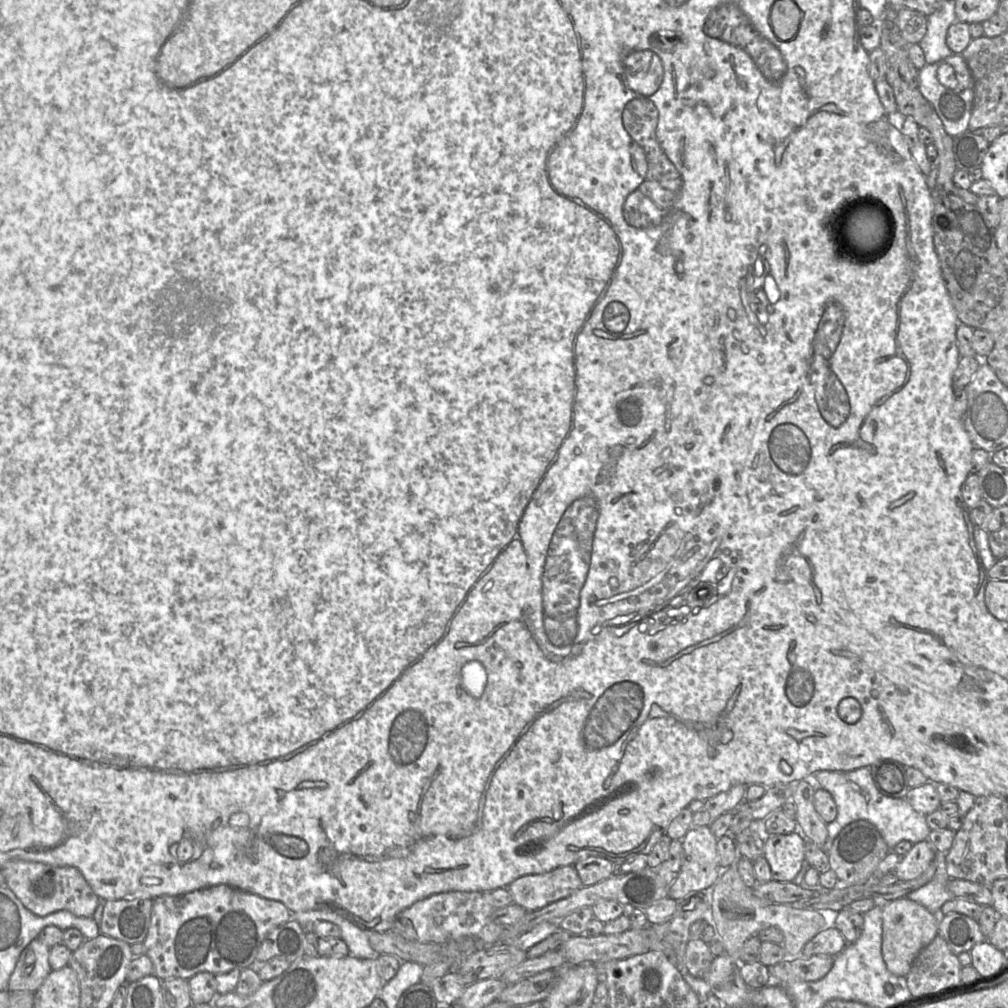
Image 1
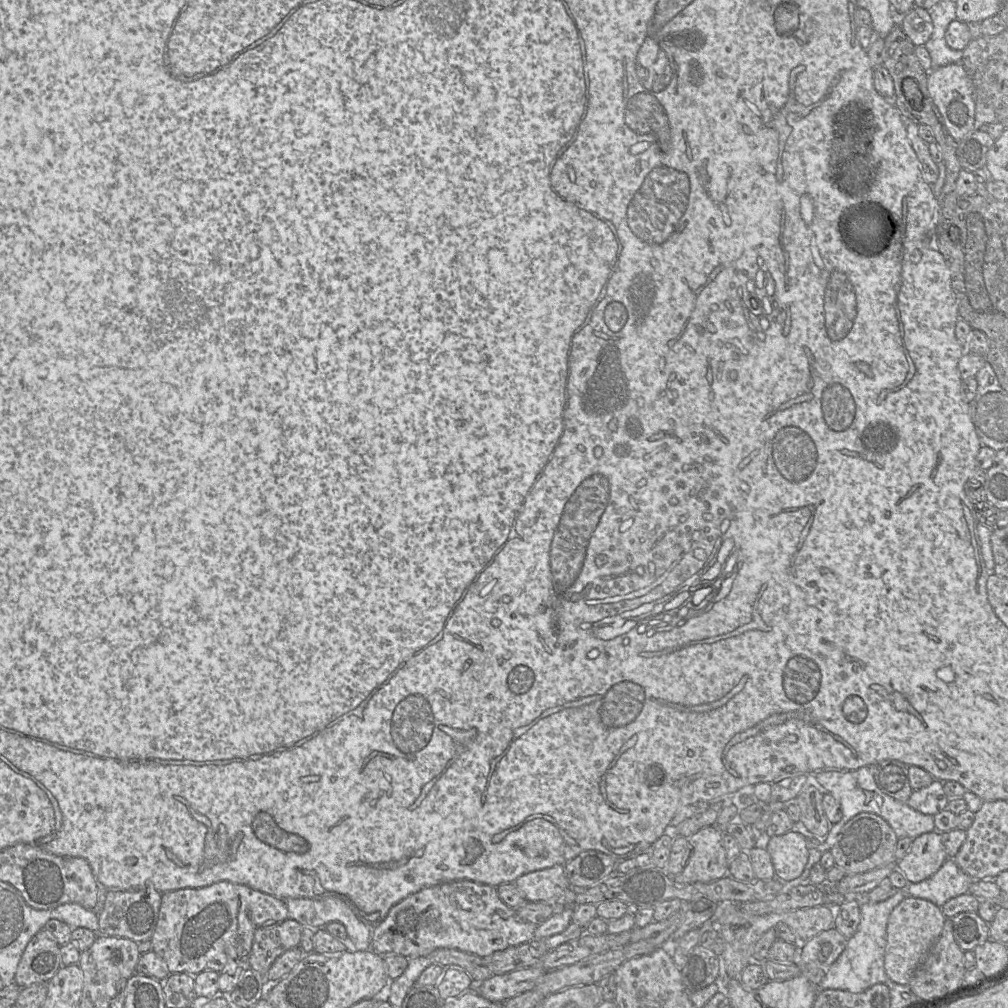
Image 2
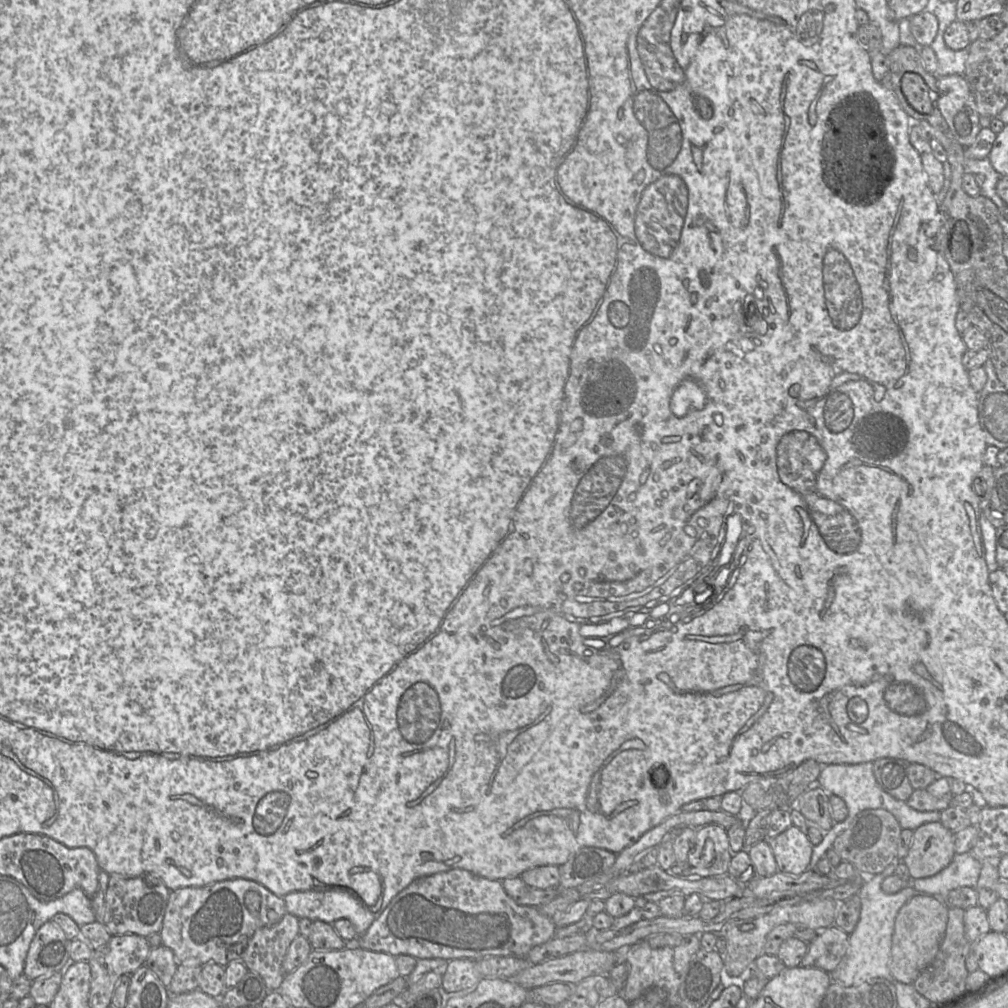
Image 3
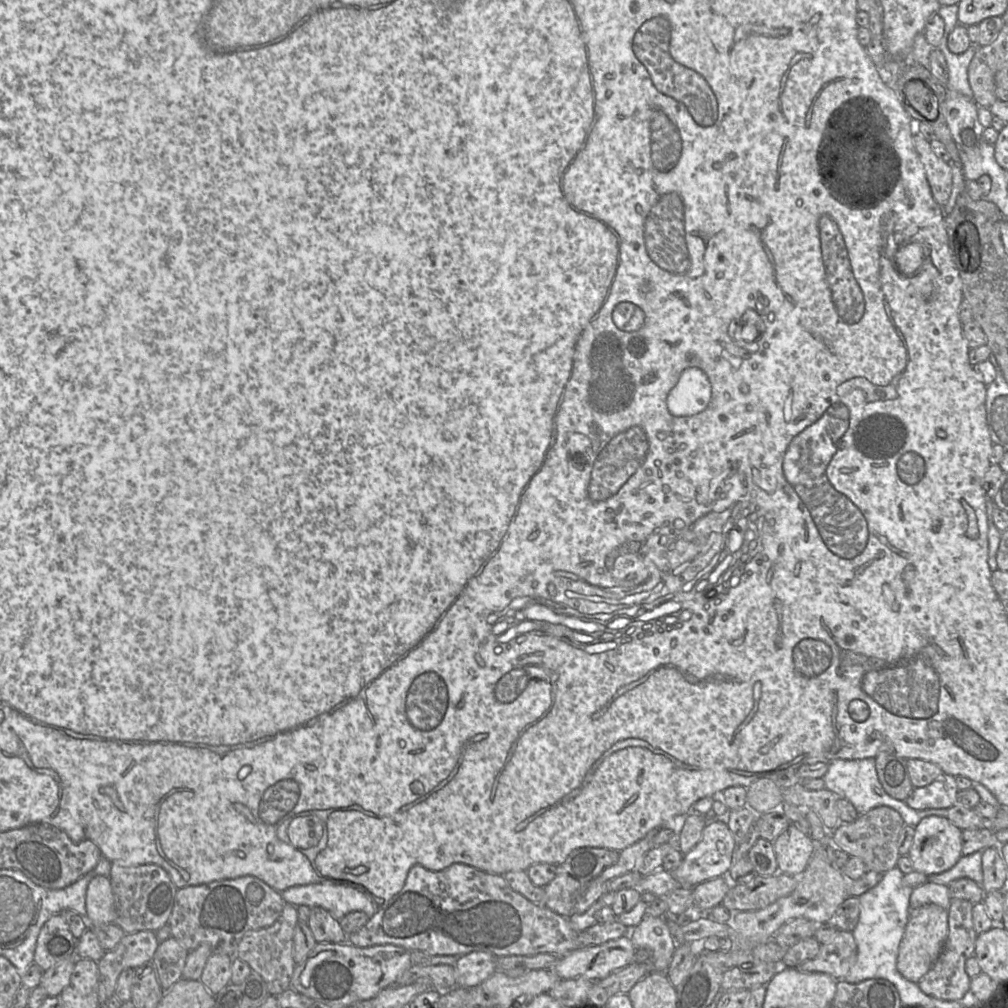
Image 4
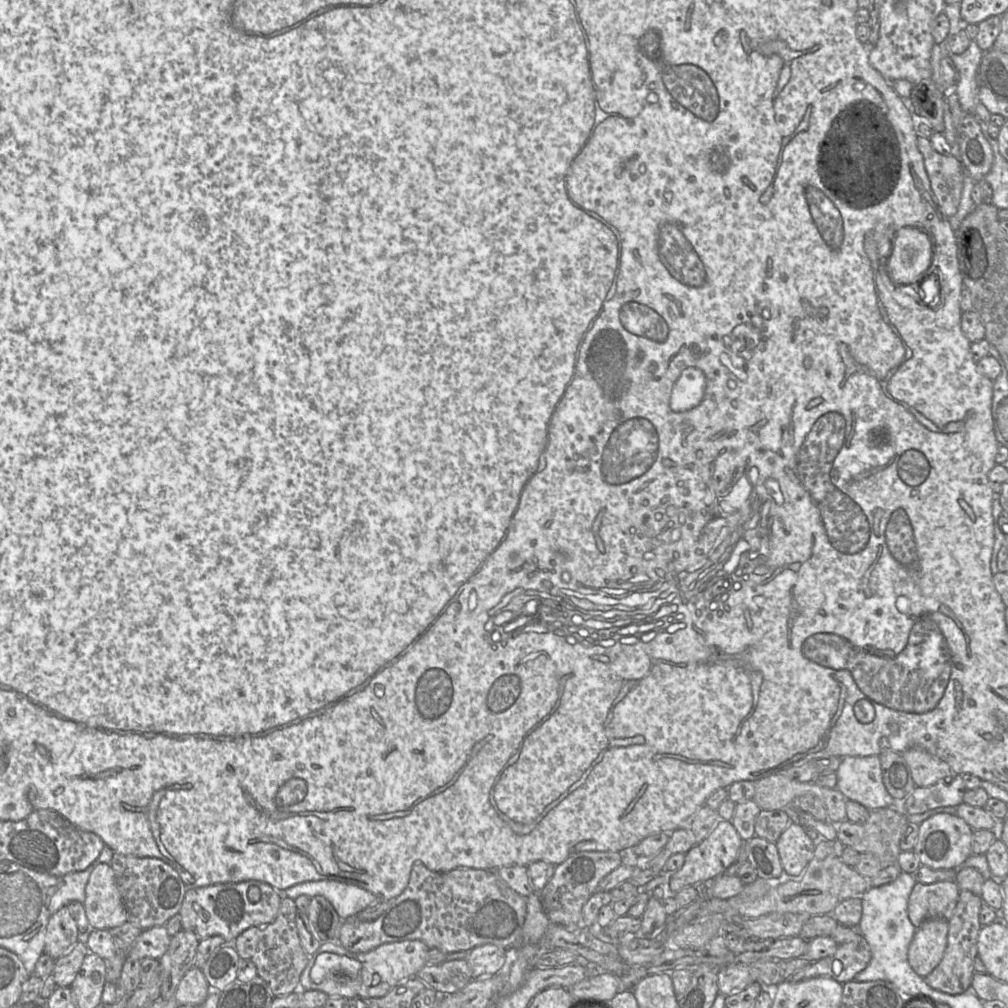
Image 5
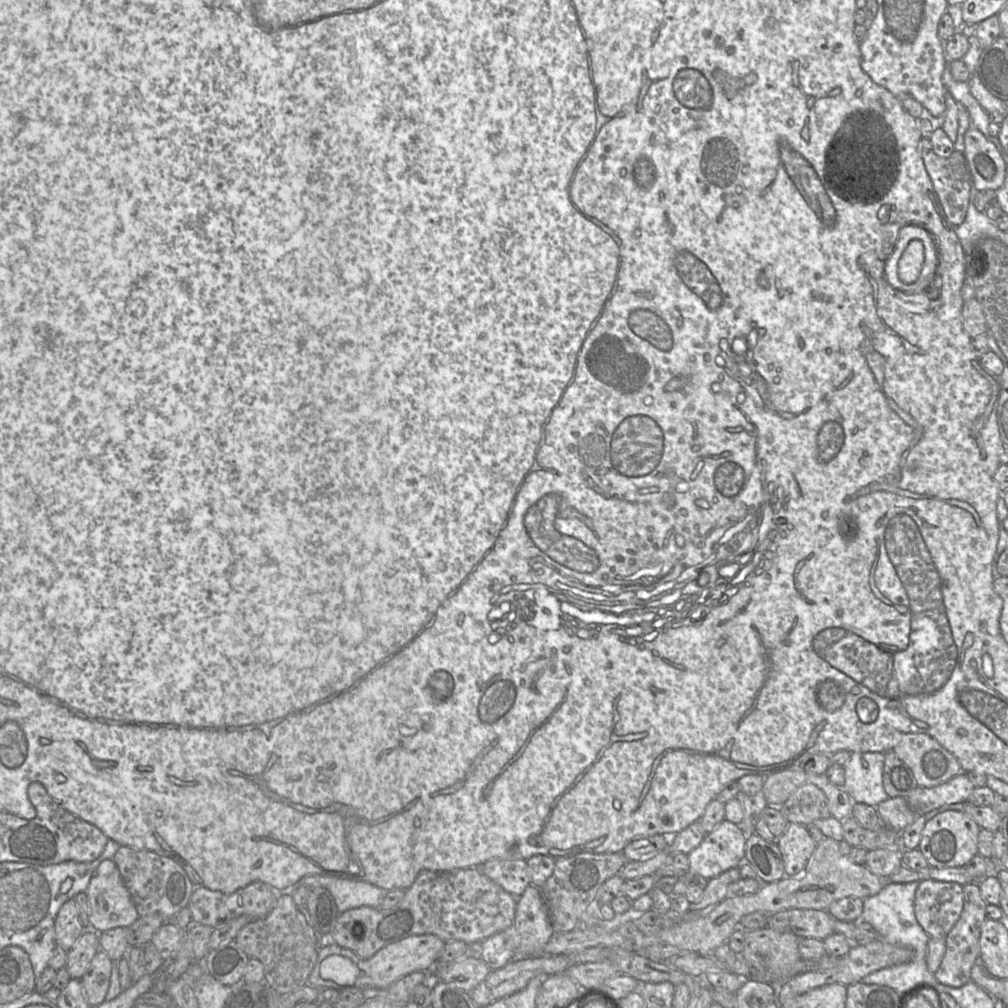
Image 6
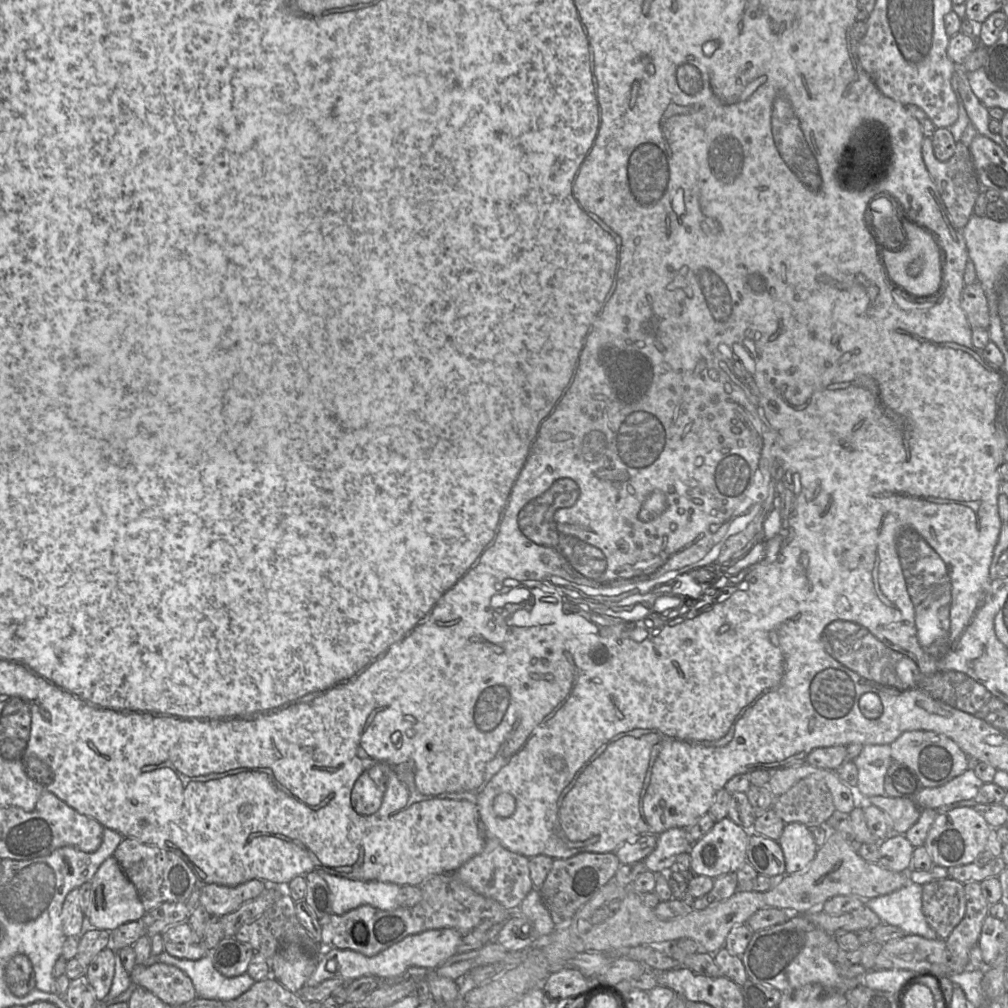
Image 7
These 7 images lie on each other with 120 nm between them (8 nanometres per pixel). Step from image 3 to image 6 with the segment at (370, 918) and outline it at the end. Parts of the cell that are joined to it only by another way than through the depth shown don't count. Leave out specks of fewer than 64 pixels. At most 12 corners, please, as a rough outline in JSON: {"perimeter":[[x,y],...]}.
{"perimeter":[[310,875],[296,884],[326,888],[340,914],[378,908],[388,892],[366,881]]}

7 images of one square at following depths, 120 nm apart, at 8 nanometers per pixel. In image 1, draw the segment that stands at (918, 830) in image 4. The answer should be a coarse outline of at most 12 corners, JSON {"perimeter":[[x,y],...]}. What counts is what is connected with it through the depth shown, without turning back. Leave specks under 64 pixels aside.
{"perimeter":[[928,840],[913,844],[896,867],[898,880],[918,878],[936,857]]}

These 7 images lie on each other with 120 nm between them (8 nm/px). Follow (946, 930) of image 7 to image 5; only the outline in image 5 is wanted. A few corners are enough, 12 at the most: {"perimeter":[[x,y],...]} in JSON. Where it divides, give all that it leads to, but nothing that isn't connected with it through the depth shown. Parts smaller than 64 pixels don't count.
{"perimeter":[[956,881],[917,882],[908,917],[949,920],[960,895]]}

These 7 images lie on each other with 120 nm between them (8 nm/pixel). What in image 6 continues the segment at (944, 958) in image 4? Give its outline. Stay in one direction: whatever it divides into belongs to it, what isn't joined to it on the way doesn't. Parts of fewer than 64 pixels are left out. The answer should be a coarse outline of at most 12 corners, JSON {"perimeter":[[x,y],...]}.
{"perimeter":[[963,886],[959,919],[945,938],[936,980],[961,987],[980,955],[987,903]]}

